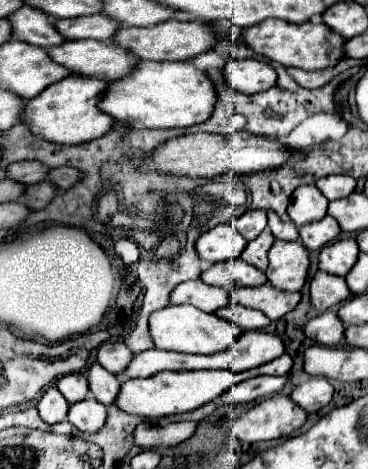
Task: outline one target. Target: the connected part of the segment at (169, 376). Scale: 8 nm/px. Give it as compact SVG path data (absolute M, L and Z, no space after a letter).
M288 354L268 362L266 366L258 366L254 370L246 370L246 372L232 372L232 370L186 370L186 372L158 372L150 378L134 378L134 380L126 380L120 388L118 398L114 400L114 404L124 410L126 414L134 414L134 416L142 416L142 418L162 418L162 416L170 416L170 414L182 414L182 412L190 412L200 408L206 402L212 402L214 398L222 396L226 390L230 390L234 384L244 382L248 378L256 378L262 374L268 376L286 376L292 368L292 358Z

